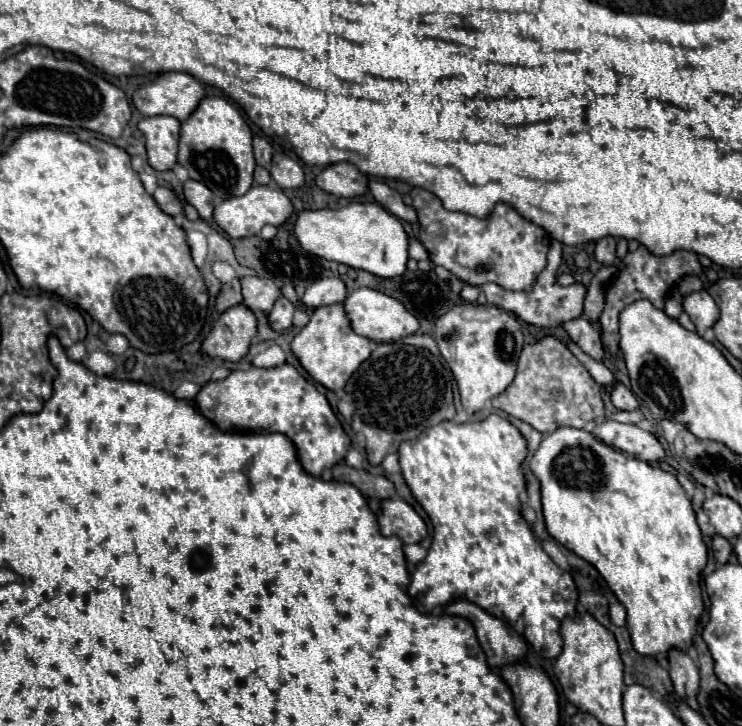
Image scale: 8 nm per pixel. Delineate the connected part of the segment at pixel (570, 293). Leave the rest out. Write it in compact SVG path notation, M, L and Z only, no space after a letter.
M553 239L547 254L546 268L536 278L532 290L528 290L528 292L510 292L510 290L504 290L498 284L484 284L482 292L486 294L490 304L494 304L498 308L504 308L508 312L514 312L524 322L528 322L532 326L538 326L538 328L546 328L546 330L556 330L564 322L574 320L574 318L578 318L582 314L580 306L584 306L584 298L586 298L586 288L582 284L578 284L578 282L568 286L568 288L558 286L556 274L562 259L562 244Z

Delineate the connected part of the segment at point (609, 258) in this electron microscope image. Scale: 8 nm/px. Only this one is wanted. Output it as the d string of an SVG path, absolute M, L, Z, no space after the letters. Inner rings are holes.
M602 238L596 242L596 250L594 250L594 258L600 264L612 264L616 260L616 240L614 238Z

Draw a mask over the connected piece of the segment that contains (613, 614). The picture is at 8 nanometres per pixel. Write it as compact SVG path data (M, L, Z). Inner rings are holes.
M616 602L614 606L610 606L610 618L616 626L624 626L626 624L626 608L620 602Z

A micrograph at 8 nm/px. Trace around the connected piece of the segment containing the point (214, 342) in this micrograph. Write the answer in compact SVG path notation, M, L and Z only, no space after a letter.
M232 306L212 324L200 352L210 358L238 362L246 356L250 340L256 336L256 316L244 306Z

